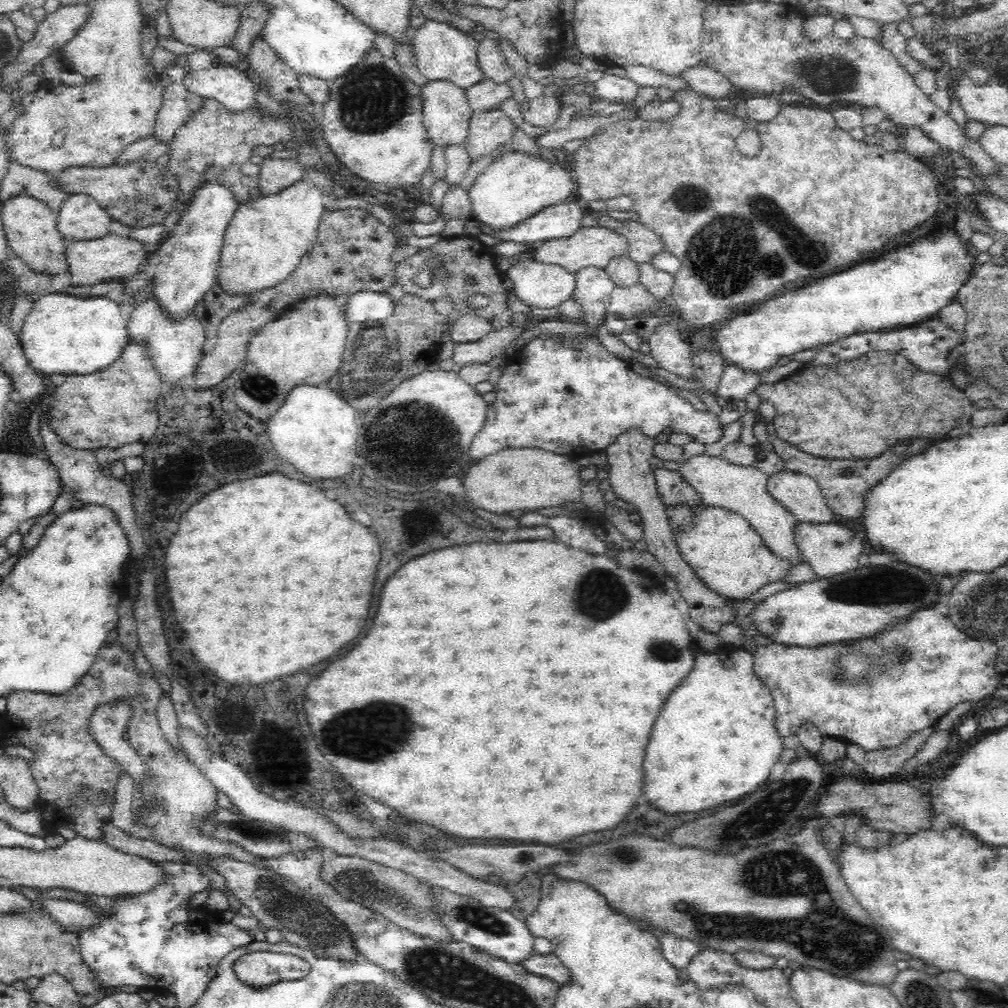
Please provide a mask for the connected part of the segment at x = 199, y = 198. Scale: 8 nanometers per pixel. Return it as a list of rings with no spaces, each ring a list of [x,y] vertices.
[[[205,184],[197,190],[193,203],[181,210],[181,219],[168,232],[160,250],[155,252],[160,262],[152,278],[151,290],[146,297],[152,298],[160,307],[160,314],[168,323],[182,323],[195,314],[196,305],[200,304],[207,292],[215,285],[214,272],[220,256],[224,232],[233,212],[236,201],[232,193],[222,185]]]

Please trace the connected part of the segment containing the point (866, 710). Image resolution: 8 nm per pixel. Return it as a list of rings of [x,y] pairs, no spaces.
[[[932,608],[913,609],[912,612],[905,613],[904,616],[893,617],[892,620],[886,621],[876,632],[869,633],[868,636],[859,635],[850,640],[829,641],[826,644],[818,644],[804,647],[803,645],[788,646],[785,644],[771,643],[764,645],[756,645],[752,647],[750,657],[752,657],[752,671],[756,678],[768,689],[772,702],[774,703],[775,716],[773,717],[774,730],[780,736],[781,740],[788,740],[792,736],[798,736],[798,732],[802,728],[816,728],[816,731],[830,739],[834,739],[846,745],[856,744],[863,750],[872,752],[897,746],[904,740],[913,736],[914,732],[925,730],[926,728],[934,728],[939,722],[939,718],[946,715],[950,709],[954,708],[958,702],[966,702],[967,700],[977,701],[984,698],[987,694],[996,694],[997,681],[1000,676],[994,673],[994,660],[998,649],[996,645],[972,640],[960,632],[955,627],[953,620],[948,617],[942,608],[934,612]]]

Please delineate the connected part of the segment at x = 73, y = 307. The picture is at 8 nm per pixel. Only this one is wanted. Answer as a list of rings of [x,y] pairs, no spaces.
[[[46,293],[46,296],[37,298],[30,314],[24,319],[17,339],[20,354],[24,355],[24,362],[42,378],[50,375],[86,375],[112,364],[122,352],[122,348],[130,340],[127,336],[127,322],[122,318],[120,305],[110,300],[107,296],[83,297],[66,296],[60,293]]]

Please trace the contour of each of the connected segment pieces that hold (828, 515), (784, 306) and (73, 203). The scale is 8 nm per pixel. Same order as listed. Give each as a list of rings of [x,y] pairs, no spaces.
[[[782,470],[774,472],[766,480],[766,492],[777,503],[788,509],[800,523],[804,524],[829,524],[833,514],[824,506],[824,499],[820,495],[820,489],[812,478],[795,472]]]
[[[954,229],[939,231],[935,234],[936,236],[927,236],[928,238],[922,238],[908,248],[894,252],[890,260],[886,254],[878,262],[866,262],[846,272],[832,274],[806,288],[770,298],[762,301],[762,304],[746,307],[746,310],[752,310],[752,312],[736,313],[725,319],[720,323],[718,332],[714,334],[714,344],[718,348],[716,354],[720,355],[722,367],[725,371],[728,367],[734,367],[738,372],[762,375],[769,368],[774,368],[777,360],[782,356],[790,356],[818,344],[830,344],[851,334],[888,332],[896,328],[912,327],[932,319],[935,312],[955,301],[956,290],[962,286],[960,282],[966,278],[966,270],[970,270],[970,264],[972,264],[972,258],[964,252],[960,242],[956,240]]]
[[[88,194],[70,195],[57,212],[57,227],[67,245],[96,240],[110,233],[112,219]]]

